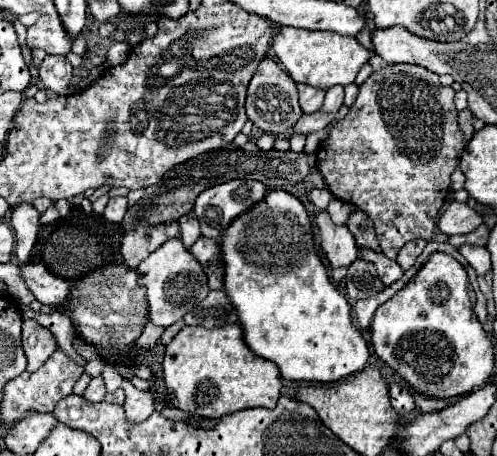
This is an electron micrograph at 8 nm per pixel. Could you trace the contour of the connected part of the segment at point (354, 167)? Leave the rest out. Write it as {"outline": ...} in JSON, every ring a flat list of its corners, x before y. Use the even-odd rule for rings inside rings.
{"outline":[[399,63,399,65,389,65,381,71,375,71,361,87,359,87,359,95,355,99,355,103,349,107,349,113,345,119,341,119,329,133,329,137,319,145,317,149,317,167,321,171,321,175,325,177,325,183,329,187,329,191,341,199,341,201,347,201,355,207,361,207,361,211,367,211,367,215,373,219,373,225,375,225,375,233,377,233,377,239,381,243,381,251,389,257,389,259,395,259,399,249,413,241,413,239,431,239,433,235,433,229,435,229,435,219,447,199,447,193,449,193,449,177,451,173,459,167,459,155,463,151,463,135,457,127,457,109,455,109,455,103,453,103,453,95,455,91,451,87,443,87,439,83,439,77,431,71,427,71,425,67,419,67,419,65,405,65,405,63]]}

